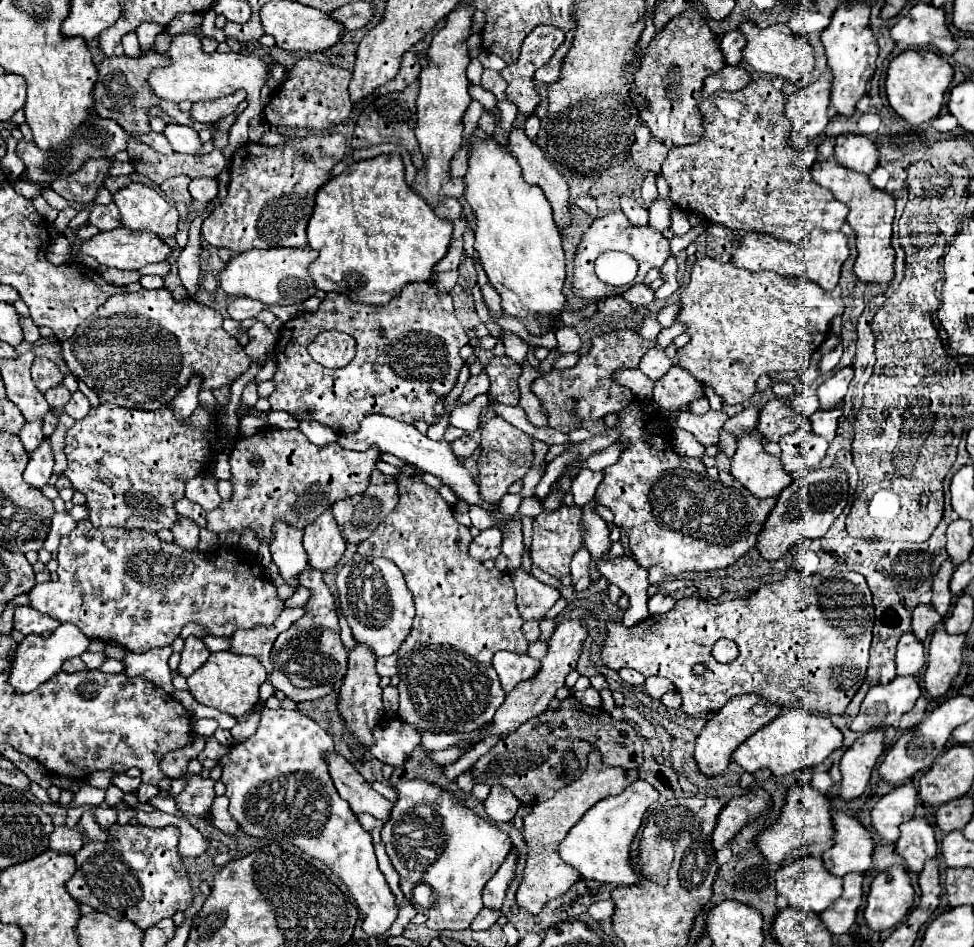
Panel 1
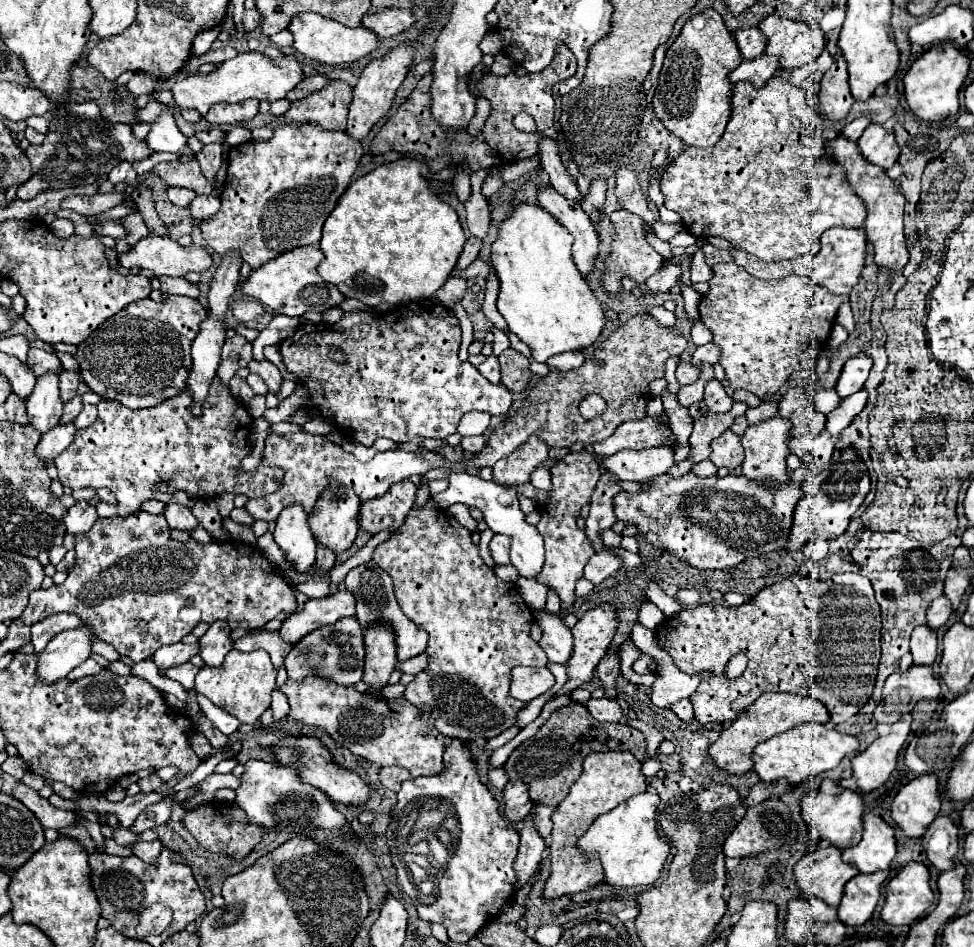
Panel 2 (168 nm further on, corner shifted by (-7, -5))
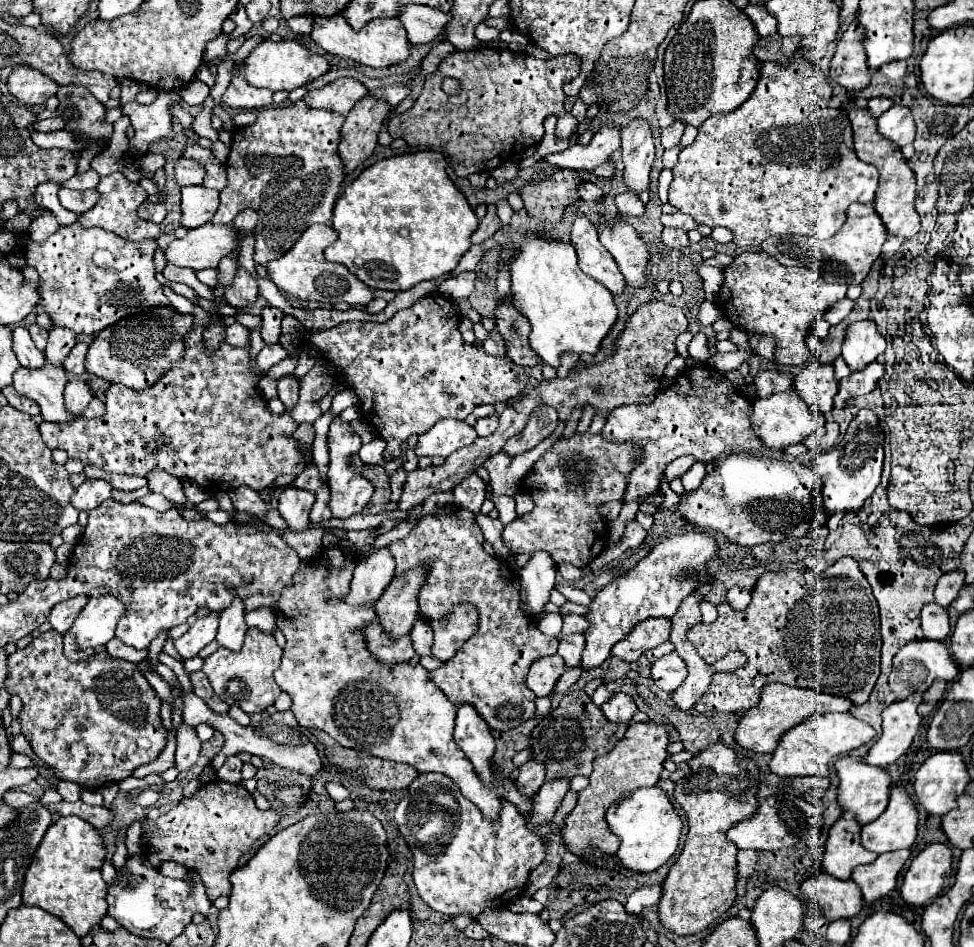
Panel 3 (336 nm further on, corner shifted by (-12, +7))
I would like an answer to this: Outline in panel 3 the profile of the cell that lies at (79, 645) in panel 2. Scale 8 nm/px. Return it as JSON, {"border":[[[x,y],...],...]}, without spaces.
{"border":[[[105,593],[99,597],[91,597],[71,627],[77,637],[77,645],[81,649],[95,649],[99,645],[105,645],[115,637],[117,621],[125,615],[125,609],[127,607],[115,595]]]}

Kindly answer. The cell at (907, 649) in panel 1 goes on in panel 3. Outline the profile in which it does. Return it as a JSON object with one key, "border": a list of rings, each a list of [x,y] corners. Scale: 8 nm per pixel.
{"border":[[[929,603],[921,611],[921,627],[925,639],[933,641],[947,641],[949,639],[949,611],[937,603]]]}

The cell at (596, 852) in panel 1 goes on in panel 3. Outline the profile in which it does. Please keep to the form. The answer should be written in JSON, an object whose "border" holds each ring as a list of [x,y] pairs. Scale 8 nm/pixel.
{"border":[[[659,787],[637,789],[629,799],[611,805],[607,811],[607,823],[609,829],[621,839],[621,847],[617,851],[621,865],[641,873],[659,869],[677,851],[683,827],[677,809]]]}

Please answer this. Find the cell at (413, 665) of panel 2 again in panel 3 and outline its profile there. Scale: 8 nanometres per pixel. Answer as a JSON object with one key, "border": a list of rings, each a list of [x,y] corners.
{"border":[[[459,603],[449,611],[445,621],[429,621],[429,627],[435,633],[433,657],[451,659],[459,647],[477,631],[479,617],[477,609],[471,603]]]}

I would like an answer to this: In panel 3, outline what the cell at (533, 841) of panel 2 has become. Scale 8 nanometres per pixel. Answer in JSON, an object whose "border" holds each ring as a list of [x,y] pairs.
{"border":[[[569,779],[545,781],[539,793],[535,795],[535,805],[533,805],[533,811],[529,813],[529,823],[551,821],[567,791],[569,791]]]}

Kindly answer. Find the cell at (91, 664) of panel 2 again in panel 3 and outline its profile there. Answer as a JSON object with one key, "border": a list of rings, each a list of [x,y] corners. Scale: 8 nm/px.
{"border":[[[65,635],[65,655],[71,661],[81,661],[81,659],[89,659],[95,651],[93,649],[79,649],[75,639],[71,635]]]}

